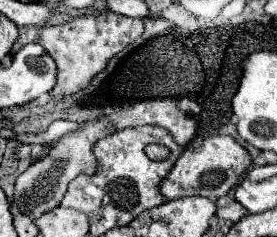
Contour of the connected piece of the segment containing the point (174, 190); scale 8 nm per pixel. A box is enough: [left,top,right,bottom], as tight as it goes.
[159,135,251,199]

